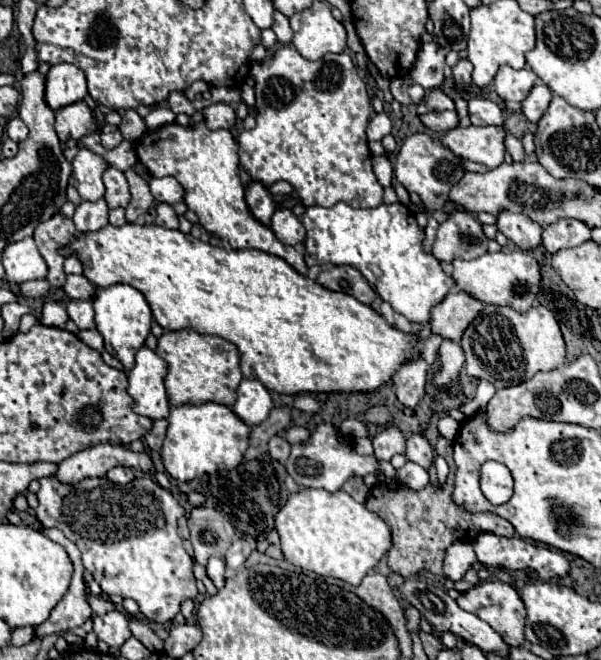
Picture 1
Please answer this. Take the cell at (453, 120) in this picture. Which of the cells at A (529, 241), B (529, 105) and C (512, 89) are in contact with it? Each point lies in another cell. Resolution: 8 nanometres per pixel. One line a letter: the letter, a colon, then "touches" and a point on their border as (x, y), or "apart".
A: apart
B: apart
C: apart

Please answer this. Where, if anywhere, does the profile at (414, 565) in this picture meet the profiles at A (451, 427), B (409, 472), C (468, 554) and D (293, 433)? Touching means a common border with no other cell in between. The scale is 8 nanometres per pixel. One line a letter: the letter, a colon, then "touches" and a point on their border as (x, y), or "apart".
A: touches (446, 438)
B: touches (410, 486)
C: touches (447, 548)
D: apart

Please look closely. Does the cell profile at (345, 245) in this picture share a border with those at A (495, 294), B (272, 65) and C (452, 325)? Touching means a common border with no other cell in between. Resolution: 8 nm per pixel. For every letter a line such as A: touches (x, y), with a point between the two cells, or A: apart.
A: touches (454, 281)
B: touches (346, 203)
C: touches (439, 302)

